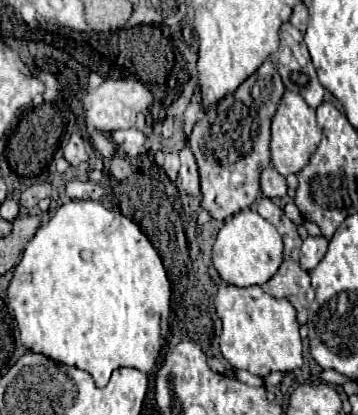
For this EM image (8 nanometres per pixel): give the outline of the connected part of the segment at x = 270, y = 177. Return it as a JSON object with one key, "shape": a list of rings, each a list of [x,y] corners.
{"shape":[[[268,167],[262,171],[262,177],[260,177],[260,189],[266,197],[274,199],[274,197],[284,197],[286,195],[286,179],[274,169],[274,167]]]}

